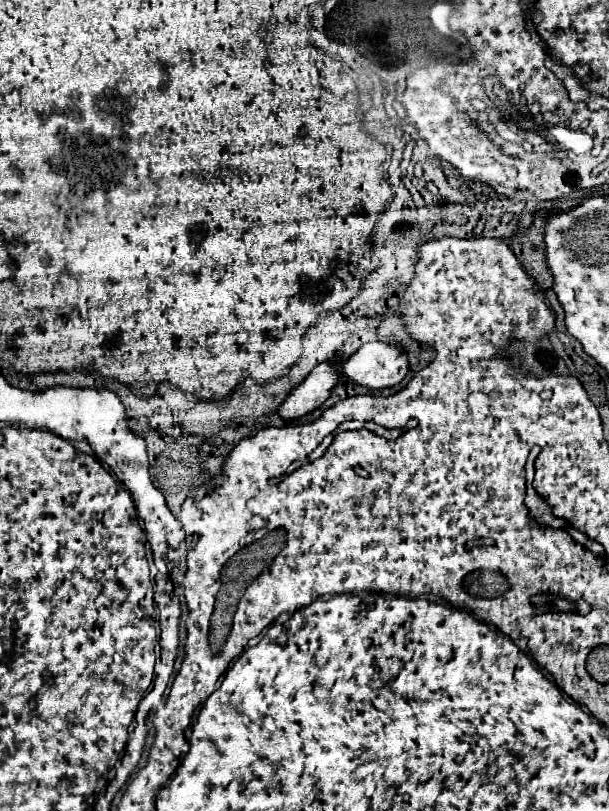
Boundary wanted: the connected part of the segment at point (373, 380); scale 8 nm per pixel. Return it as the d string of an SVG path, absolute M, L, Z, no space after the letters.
M383 341L365 343L343 365L345 377L371 389L393 387L401 383L401 379L407 373L409 373L407 351L399 345Z

